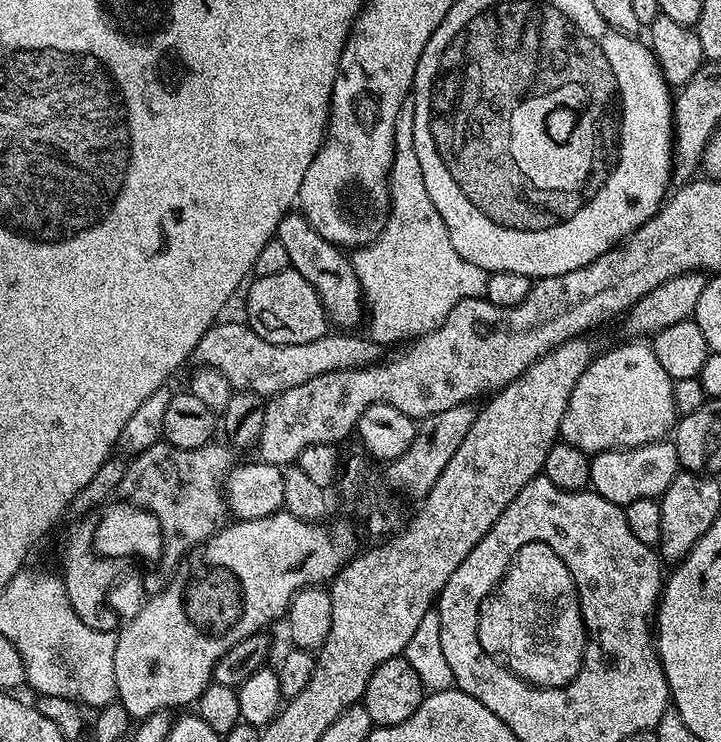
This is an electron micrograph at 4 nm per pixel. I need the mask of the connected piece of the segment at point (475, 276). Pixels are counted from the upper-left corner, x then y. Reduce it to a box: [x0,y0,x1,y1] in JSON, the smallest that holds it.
[350,106,488,346]

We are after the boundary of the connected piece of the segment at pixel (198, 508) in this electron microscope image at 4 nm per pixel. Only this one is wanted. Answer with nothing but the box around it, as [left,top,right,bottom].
[119,442,233,566]

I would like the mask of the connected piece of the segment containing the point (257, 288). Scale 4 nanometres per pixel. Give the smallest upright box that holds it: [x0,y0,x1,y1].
[246,267,330,344]

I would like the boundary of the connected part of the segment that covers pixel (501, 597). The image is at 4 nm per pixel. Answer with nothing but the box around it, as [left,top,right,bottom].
[478,542,584,688]

